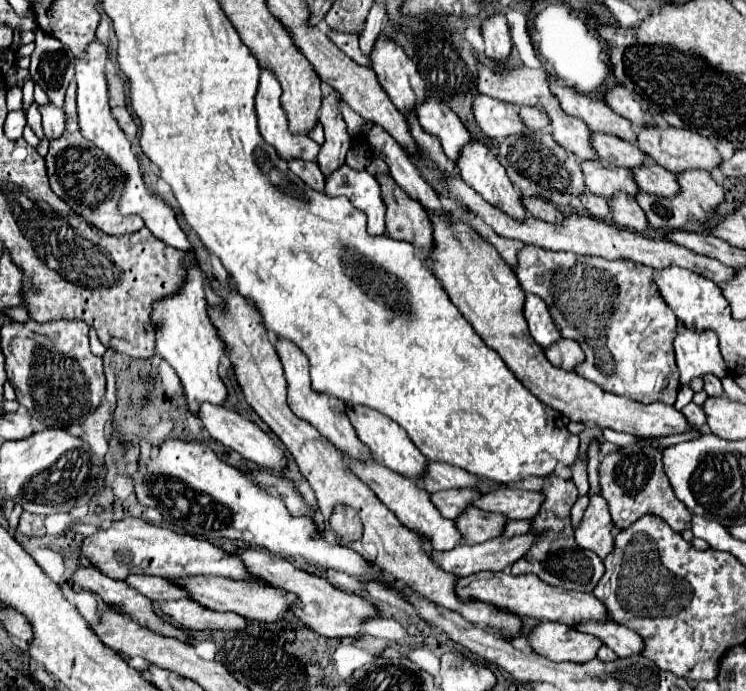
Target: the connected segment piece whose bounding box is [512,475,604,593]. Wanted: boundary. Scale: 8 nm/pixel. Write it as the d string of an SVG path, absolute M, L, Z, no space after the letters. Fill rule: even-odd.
M548 475L544 479L544 503L540 511L532 517L532 527L530 531L536 535L536 543L512 565L514 575L522 573L534 573L548 585L572 589L572 591L582 591L582 593L592 593L600 577L604 575L604 565L602 559L596 557L596 553L582 549L574 541L574 527L570 521L570 509L578 499L578 489L572 479L562 479L558 475Z

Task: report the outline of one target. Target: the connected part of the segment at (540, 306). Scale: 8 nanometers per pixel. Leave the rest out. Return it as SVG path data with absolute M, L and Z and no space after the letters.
M526 295L526 301L524 301L524 319L528 321L530 325L530 335L534 337L534 341L540 345L540 347L548 347L552 345L554 341L560 339L560 333L544 305L544 301L536 295Z

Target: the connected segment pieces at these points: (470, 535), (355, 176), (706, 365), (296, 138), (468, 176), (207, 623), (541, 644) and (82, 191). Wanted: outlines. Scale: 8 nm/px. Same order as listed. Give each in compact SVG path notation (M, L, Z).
M476 507L464 509L460 517L456 517L456 529L462 535L462 541L466 545L484 543L492 537L498 537L504 531L506 517L500 517L498 513L484 513Z
M342 165L326 177L326 191L328 195L344 195L348 201L366 213L368 217L368 233L382 235L386 233L384 225L384 203L380 197L378 181L368 175L366 171L354 171L348 165Z
M678 325L674 353L682 385L706 373L714 373L718 379L728 377L729 367L724 363L718 345L718 335L714 331L694 331Z
M264 69L262 77L260 77L260 87L258 87L258 93L256 93L256 113L258 113L258 127L260 127L262 137L276 149L278 157L284 159L284 161L294 161L294 159L316 161L316 157L320 153L320 147L310 137L304 137L304 135L298 135L298 133L290 133L288 119L286 119L284 109L280 105L280 93L282 93L280 83L276 81L276 77L272 77Z
M472 139L468 145L464 145L460 149L460 157L456 161L458 169L460 169L460 177L472 187L476 189L490 205L496 205L498 209L502 209L504 213L512 215L512 217L524 217L526 209L520 205L520 193L514 189L514 185L510 183L506 169L496 161L496 155L480 141Z
M176 599L176 601L164 601L160 605L162 613L168 615L178 627L192 629L192 631L204 631L204 629L244 629L246 619L236 617L236 613L220 613L220 611L208 611L200 605L196 605L192 599Z
M544 621L536 625L528 633L528 645L532 647L534 653L550 659L550 661L576 661L576 663L586 663L596 657L596 651L602 647L598 637L588 637L586 633L576 633L572 627L564 623L554 623L554 621Z
M76 81L68 85L64 113L66 129L62 137L50 139L50 151L46 155L46 169L52 191L60 199L64 199L74 209L74 213L84 217L90 225L98 227L106 235L124 235L142 229L144 221L140 221L140 217L120 217L120 213L116 213L116 201L120 201L120 189L124 187L124 181L120 173L116 173L116 167L108 163L108 157L104 157L104 153L94 149L94 145L88 145L84 137L80 137L80 129L76 125Z

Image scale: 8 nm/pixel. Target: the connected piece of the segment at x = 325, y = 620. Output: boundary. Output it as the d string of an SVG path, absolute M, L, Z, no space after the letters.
M238 549L232 553L236 553L242 559L248 575L262 579L264 583L268 583L272 587L296 593L298 599L290 605L288 611L292 615L296 615L306 627L310 627L312 631L316 631L322 637L330 637L330 639L332 637L358 637L358 629L360 629L362 621L378 615L376 607L370 601L366 601L364 597L340 591L340 589L332 587L326 579L312 575L312 573L306 573L302 569L296 569L282 555L268 553L266 549Z

